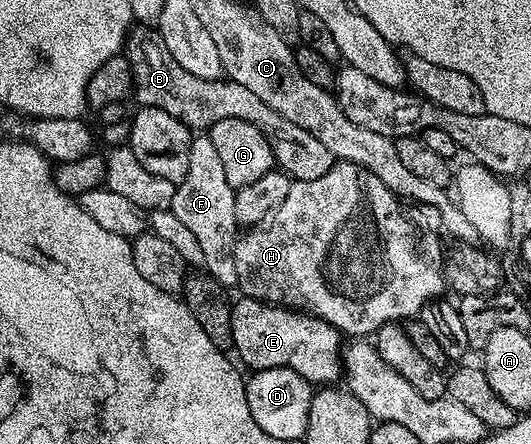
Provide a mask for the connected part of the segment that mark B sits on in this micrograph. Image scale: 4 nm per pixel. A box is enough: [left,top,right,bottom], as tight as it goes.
[125,23,337,181]

